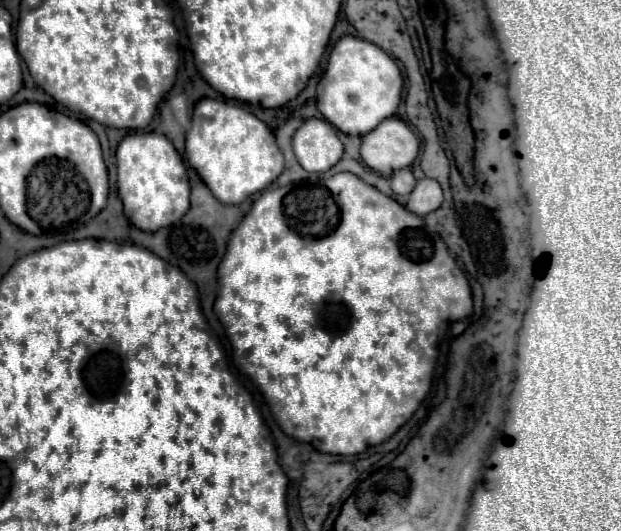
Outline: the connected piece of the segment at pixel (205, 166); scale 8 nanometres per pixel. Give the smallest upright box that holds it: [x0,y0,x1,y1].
[185,99,283,205]

